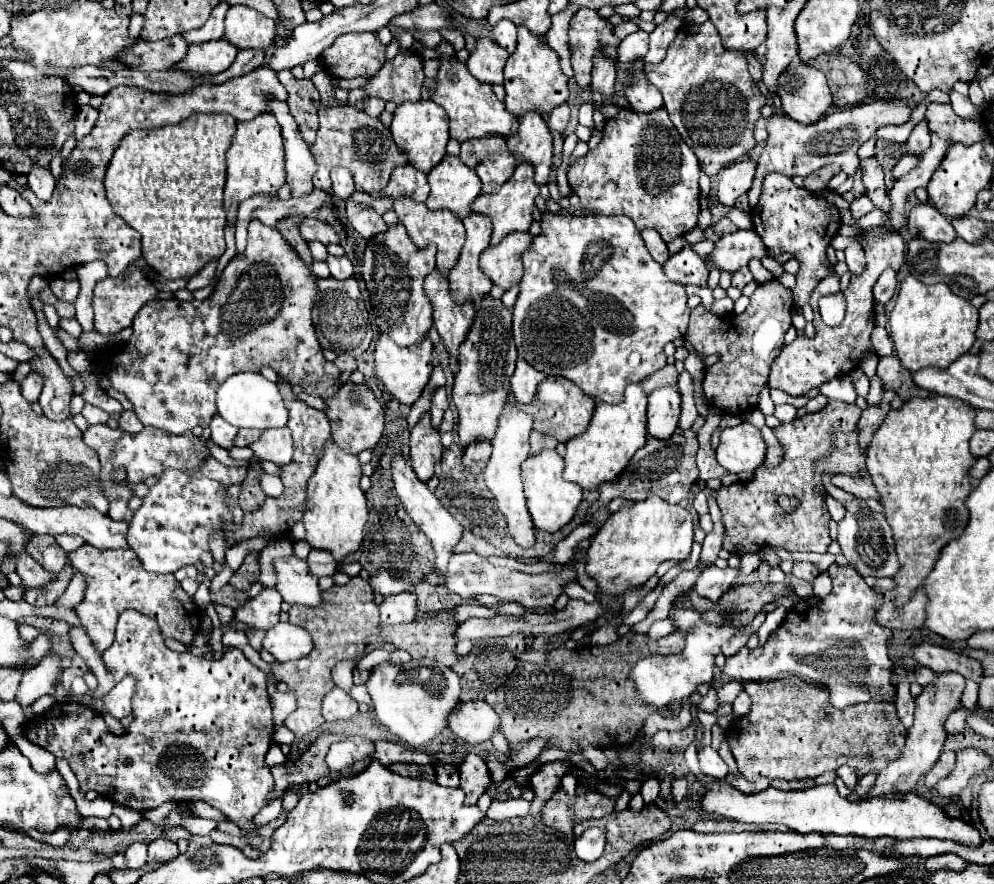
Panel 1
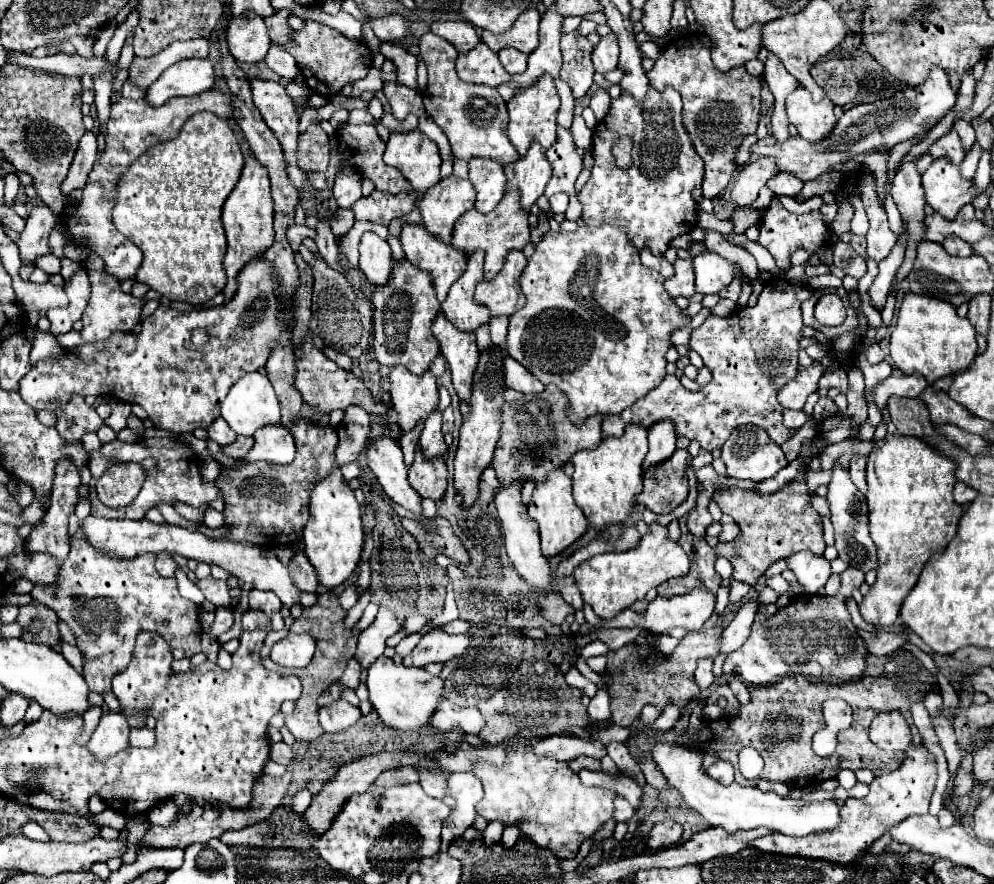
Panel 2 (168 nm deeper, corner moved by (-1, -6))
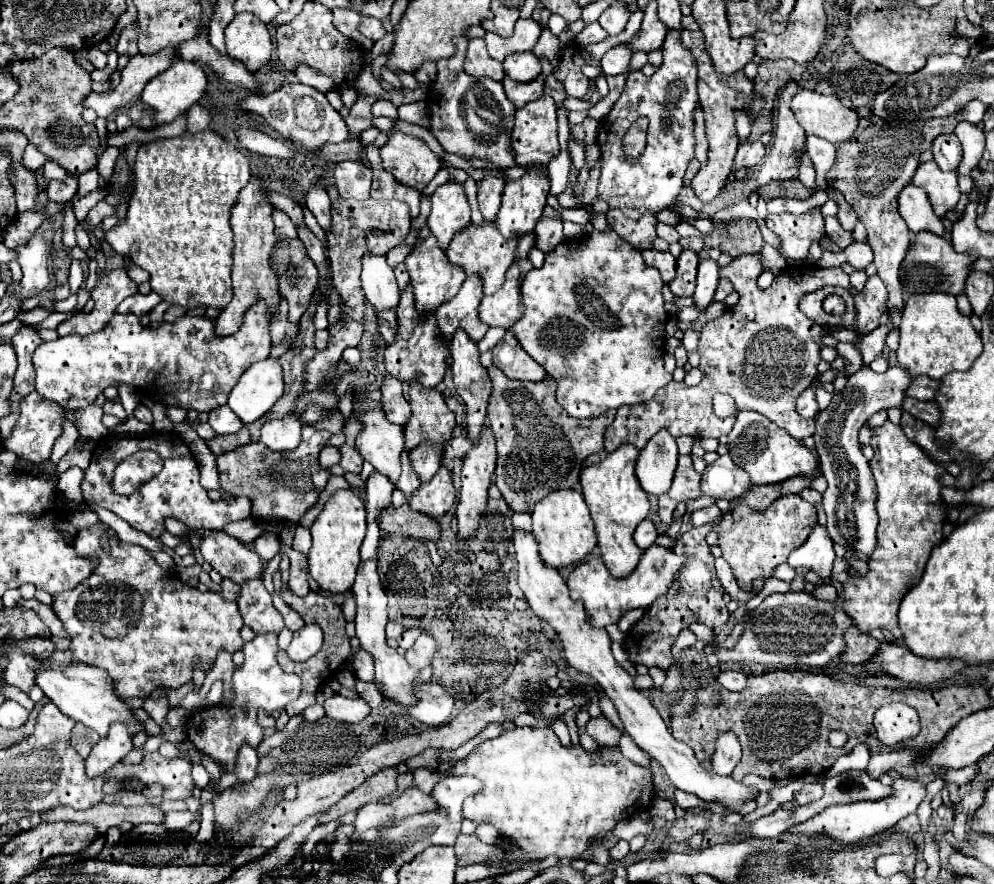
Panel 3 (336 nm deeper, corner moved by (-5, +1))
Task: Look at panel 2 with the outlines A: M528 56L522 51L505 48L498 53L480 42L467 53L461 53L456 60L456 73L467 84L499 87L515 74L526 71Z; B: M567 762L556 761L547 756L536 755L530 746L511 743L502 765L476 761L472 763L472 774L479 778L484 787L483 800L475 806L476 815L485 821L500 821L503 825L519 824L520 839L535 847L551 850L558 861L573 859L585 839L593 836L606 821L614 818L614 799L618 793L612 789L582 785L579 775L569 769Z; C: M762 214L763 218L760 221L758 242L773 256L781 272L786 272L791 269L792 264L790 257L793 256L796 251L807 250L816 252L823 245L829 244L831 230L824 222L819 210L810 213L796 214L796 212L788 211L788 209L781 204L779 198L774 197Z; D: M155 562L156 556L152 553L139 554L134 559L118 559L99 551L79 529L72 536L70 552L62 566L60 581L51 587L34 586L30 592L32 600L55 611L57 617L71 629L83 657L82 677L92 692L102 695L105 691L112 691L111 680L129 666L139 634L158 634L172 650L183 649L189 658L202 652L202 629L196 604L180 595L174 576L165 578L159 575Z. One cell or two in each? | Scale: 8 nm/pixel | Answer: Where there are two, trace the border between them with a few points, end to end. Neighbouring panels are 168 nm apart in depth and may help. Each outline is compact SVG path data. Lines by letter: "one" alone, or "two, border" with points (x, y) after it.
A: two, border (498, 53), (500, 64), (511, 76)
B: one
C: one
D: one

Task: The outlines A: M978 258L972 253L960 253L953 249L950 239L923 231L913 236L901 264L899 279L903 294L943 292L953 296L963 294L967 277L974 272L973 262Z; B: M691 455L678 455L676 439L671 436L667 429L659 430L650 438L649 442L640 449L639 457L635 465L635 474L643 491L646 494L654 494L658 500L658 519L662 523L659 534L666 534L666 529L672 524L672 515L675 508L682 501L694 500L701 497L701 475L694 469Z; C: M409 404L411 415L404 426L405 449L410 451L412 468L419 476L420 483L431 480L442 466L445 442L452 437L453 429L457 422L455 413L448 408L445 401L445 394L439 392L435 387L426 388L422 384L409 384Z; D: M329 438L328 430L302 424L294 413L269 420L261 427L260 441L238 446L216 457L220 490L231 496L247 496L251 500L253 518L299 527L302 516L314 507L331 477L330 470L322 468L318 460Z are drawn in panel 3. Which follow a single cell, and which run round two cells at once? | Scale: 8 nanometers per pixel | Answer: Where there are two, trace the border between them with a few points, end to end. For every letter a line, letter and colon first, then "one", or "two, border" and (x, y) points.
A: one
B: two, border (678, 455), (670, 486), (663, 494), (657, 496)
C: two, border (444, 444), (424, 440), (409, 450)
D: two, border (304, 424), (301, 428), (301, 438), (298, 445), (293, 449), (271, 450), (259, 441)

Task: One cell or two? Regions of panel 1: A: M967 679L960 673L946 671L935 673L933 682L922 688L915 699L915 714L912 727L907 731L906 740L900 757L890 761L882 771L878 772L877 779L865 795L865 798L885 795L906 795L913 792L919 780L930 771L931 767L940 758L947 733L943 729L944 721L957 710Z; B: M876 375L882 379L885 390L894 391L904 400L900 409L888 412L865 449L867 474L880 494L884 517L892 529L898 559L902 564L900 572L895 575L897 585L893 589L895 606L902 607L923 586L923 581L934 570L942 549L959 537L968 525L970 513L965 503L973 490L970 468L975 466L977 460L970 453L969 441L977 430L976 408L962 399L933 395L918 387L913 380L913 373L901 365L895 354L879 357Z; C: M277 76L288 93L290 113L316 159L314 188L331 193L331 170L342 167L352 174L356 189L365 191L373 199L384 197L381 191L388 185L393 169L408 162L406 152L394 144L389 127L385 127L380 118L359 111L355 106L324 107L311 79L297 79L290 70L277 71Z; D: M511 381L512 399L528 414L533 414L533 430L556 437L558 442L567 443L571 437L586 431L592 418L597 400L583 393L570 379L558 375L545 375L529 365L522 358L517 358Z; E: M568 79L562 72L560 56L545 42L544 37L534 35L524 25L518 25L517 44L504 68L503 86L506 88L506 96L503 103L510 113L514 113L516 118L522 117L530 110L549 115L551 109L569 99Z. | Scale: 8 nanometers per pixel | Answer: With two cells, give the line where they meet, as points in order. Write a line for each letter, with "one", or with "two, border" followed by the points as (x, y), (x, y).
A: one
B: two, border (931, 394), (912, 396), (904, 400)
C: two, border (320, 104), (317, 110), (318, 127), (310, 146)
D: two, border (546, 376), (537, 385), (532, 402), (520, 405)
E: one

